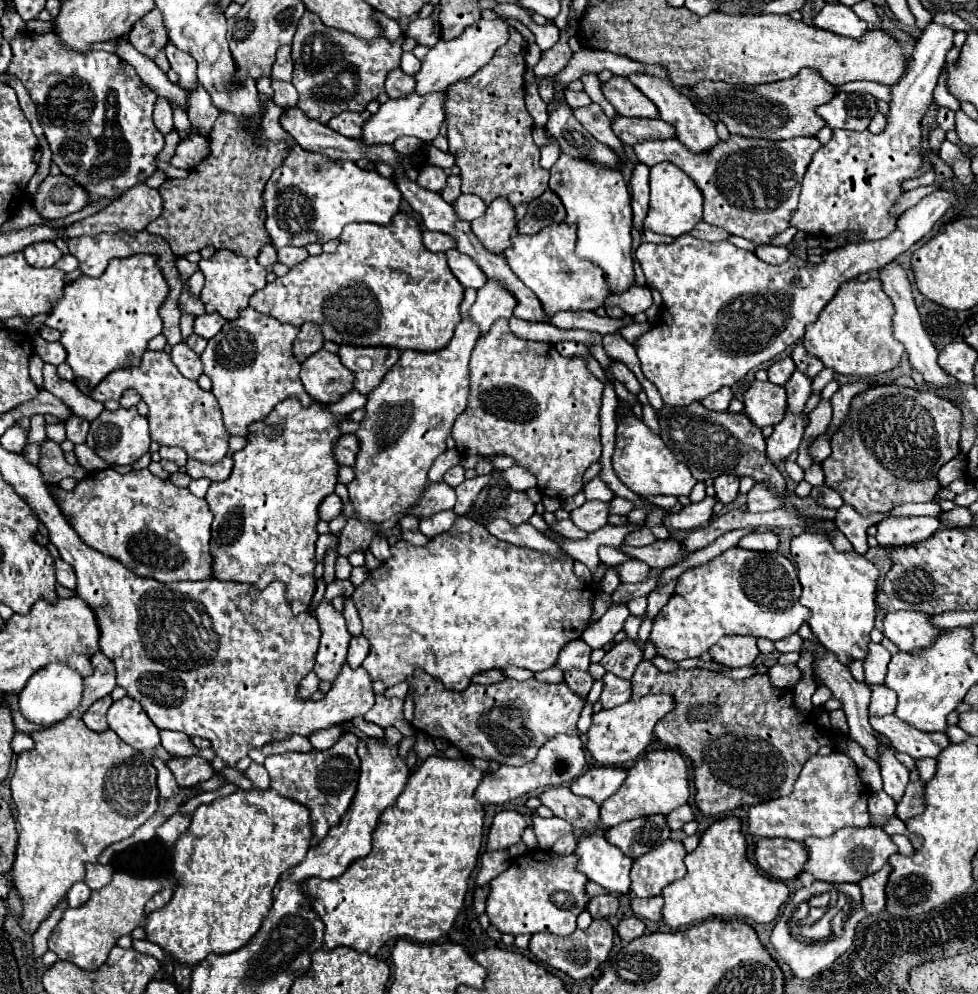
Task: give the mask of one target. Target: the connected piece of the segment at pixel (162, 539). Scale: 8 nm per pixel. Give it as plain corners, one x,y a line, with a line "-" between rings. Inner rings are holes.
112,468
92,472
76,484
74,490
60,490
60,486
50,486
52,498
58,508
64,512
68,524
76,534
94,550
118,560
128,570
138,576
156,578
160,582
180,582
180,580
208,580
210,570
210,524
212,512
208,510
206,500
196,498
188,488
178,488
170,480
154,476
148,468
140,472
120,474

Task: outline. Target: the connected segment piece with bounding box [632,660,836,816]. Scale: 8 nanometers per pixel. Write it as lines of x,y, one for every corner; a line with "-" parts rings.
650,660
640,662
632,676
632,696
648,696
662,692
672,694
676,706
656,724
654,736
666,748
680,750
692,760
696,786
694,802
698,810
706,816
716,816
722,812
736,810
740,806
760,804
766,800
788,796
804,762
814,756
822,744
836,748
832,736
820,732
816,722
812,722
810,714
796,714
796,708
792,704
792,692
774,688
768,682
766,674
756,674
746,680
730,680
706,668
660,672

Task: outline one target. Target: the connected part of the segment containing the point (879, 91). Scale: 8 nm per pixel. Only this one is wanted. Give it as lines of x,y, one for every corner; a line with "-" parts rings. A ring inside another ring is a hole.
852,82
844,86
836,86
838,92
866,92
872,94
874,98
880,98
884,102
890,102
890,88
882,84
872,84
872,82

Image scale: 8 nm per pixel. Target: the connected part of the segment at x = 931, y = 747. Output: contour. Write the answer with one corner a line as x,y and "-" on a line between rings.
894,714
890,716
870,716
870,724
874,730
888,736
892,740
894,750
910,754
914,760
920,758
938,758
938,754
950,746
950,740
944,732
938,734
924,734
920,730
912,730
912,726
906,726
900,722

